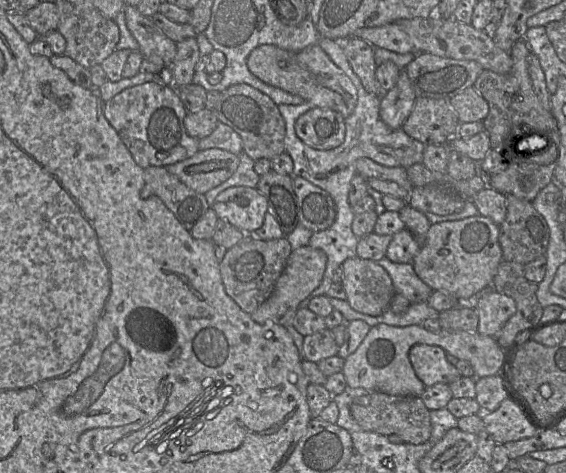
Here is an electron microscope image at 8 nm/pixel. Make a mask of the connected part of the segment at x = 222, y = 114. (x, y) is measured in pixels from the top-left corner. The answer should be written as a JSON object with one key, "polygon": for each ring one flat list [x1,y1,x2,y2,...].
{"polygon":[[248,84,232,85,220,92,215,107,219,122,231,127,242,140,243,153,254,161,261,158,272,160,285,152,286,125,278,105,266,94]]}

